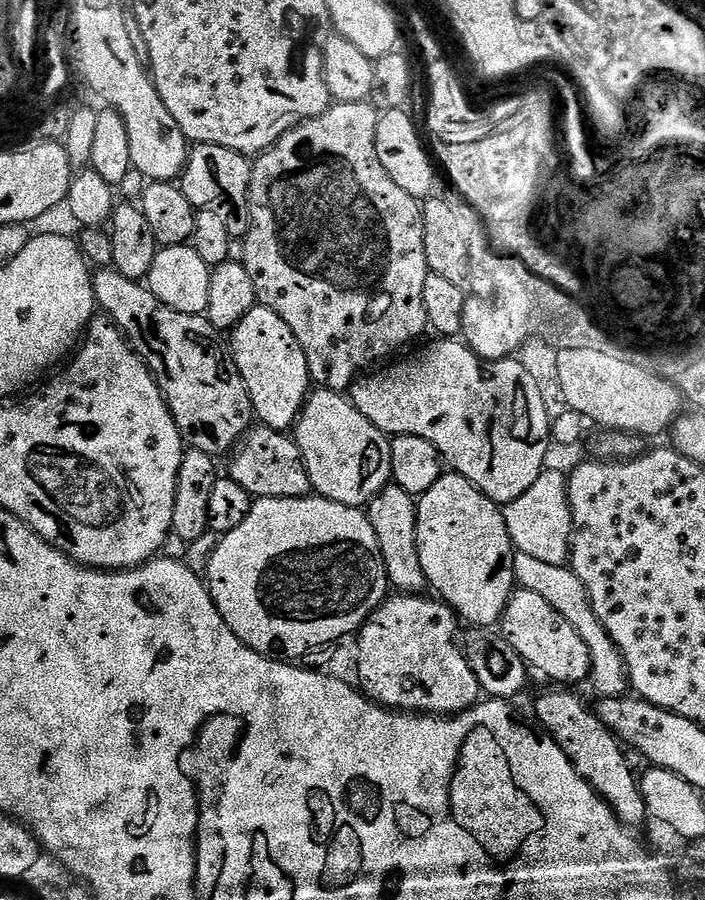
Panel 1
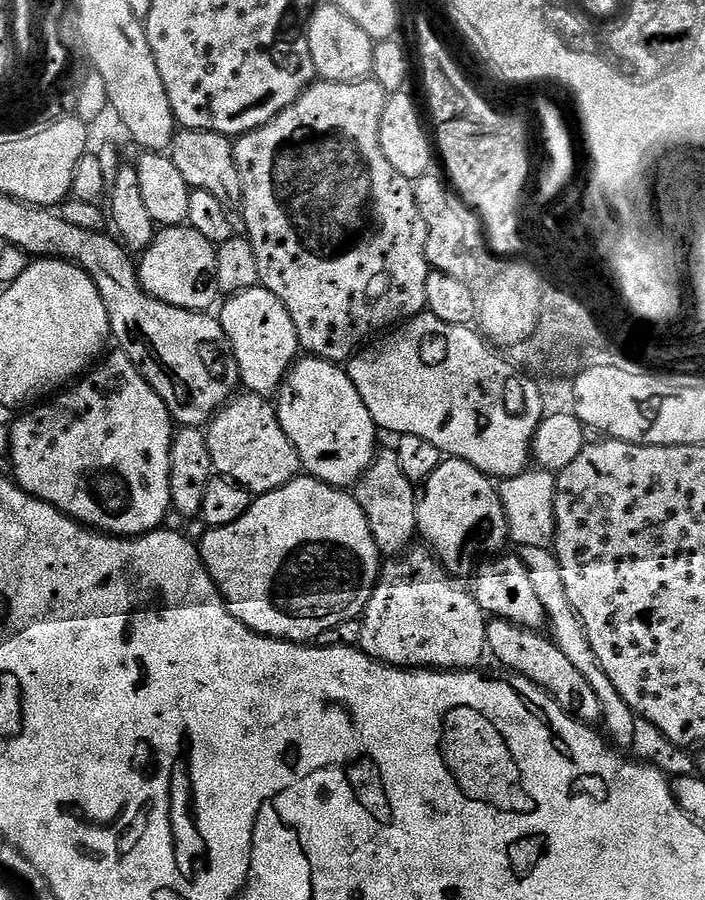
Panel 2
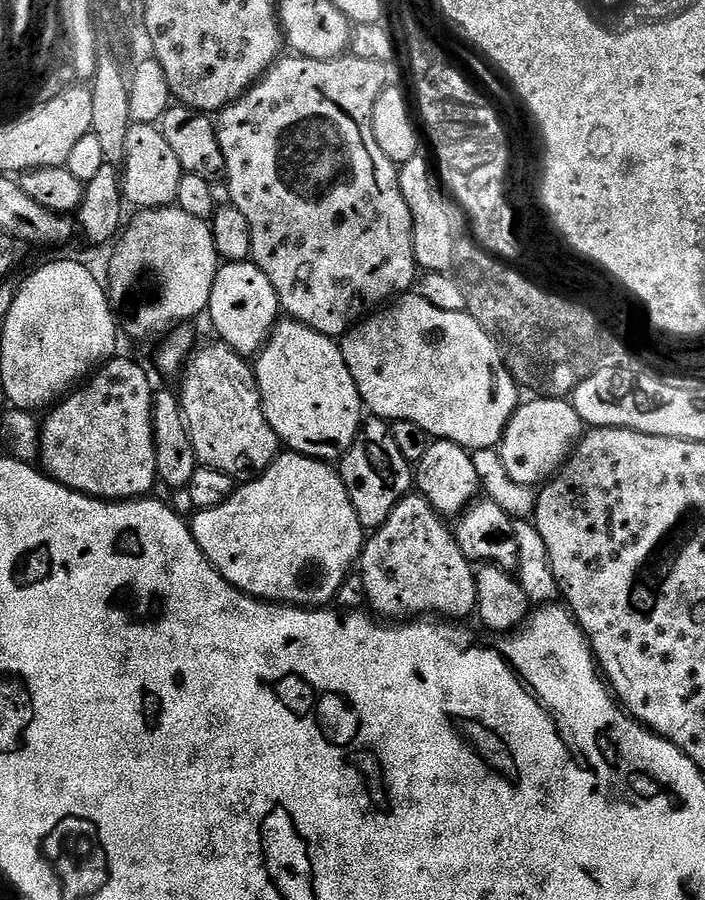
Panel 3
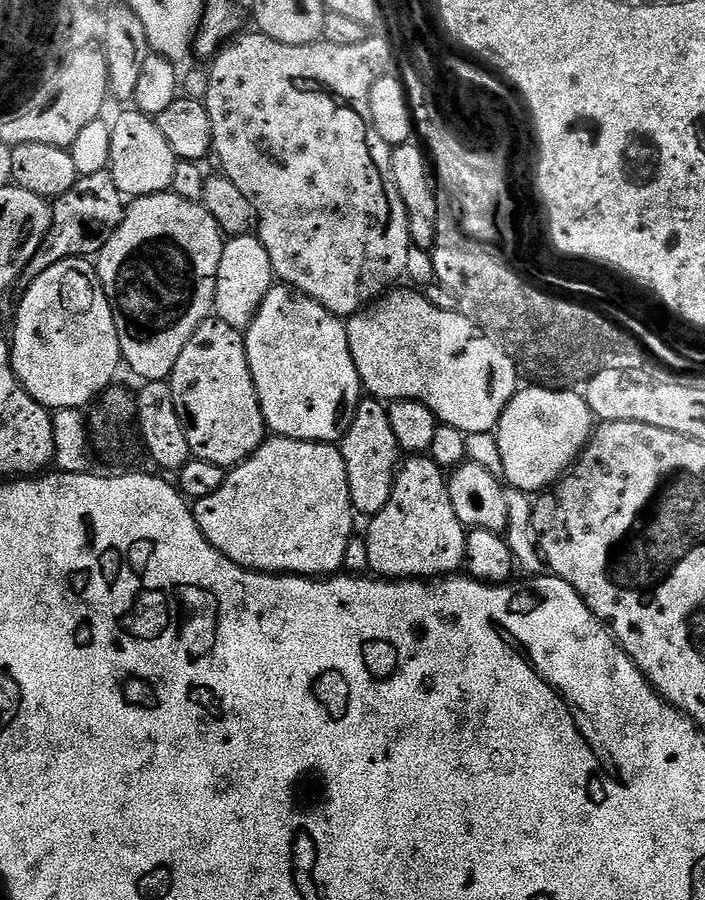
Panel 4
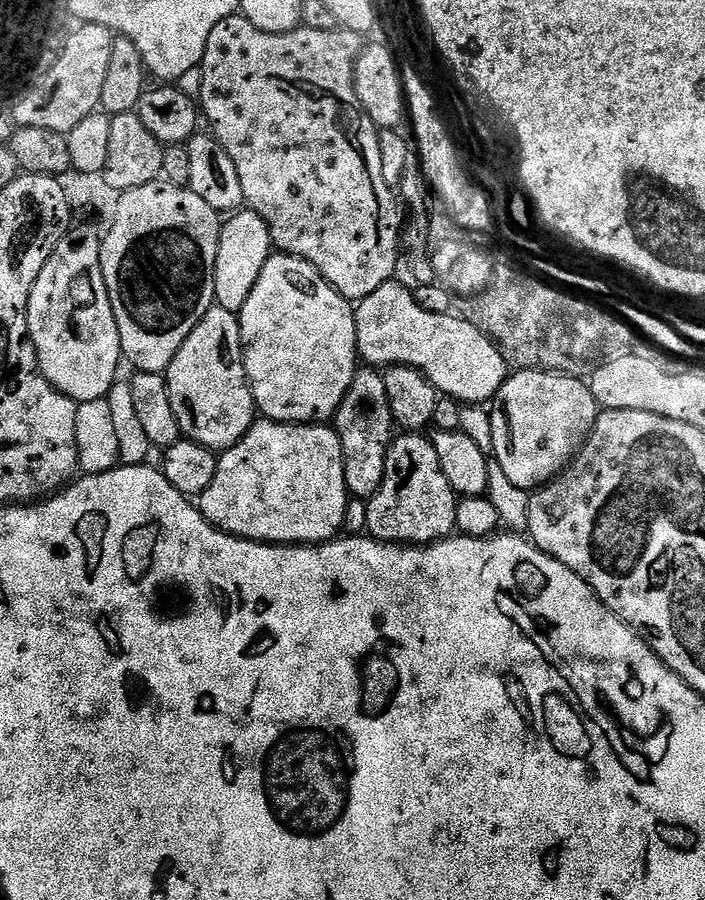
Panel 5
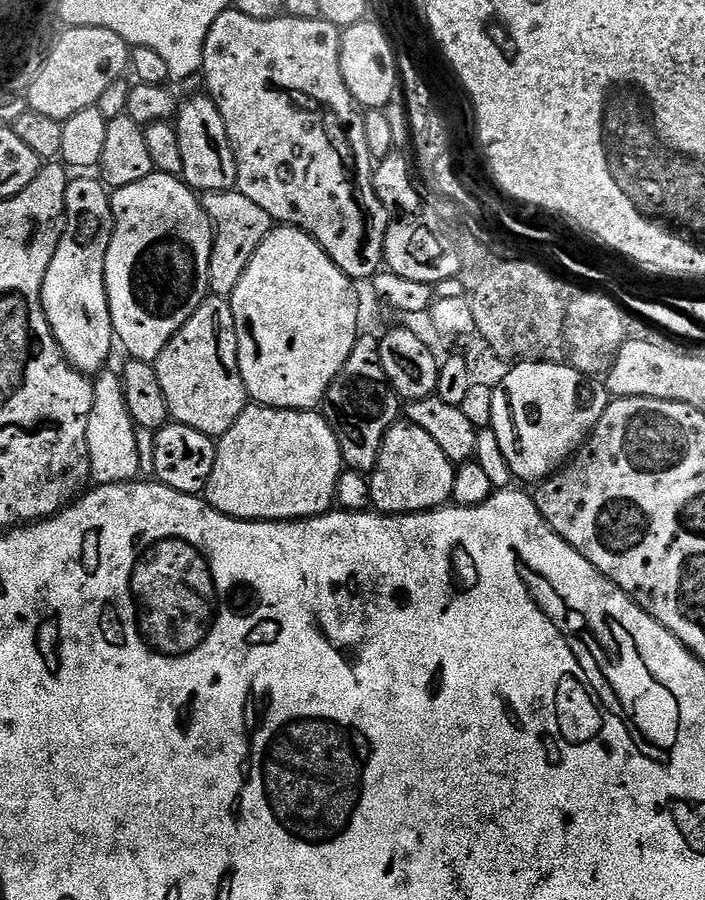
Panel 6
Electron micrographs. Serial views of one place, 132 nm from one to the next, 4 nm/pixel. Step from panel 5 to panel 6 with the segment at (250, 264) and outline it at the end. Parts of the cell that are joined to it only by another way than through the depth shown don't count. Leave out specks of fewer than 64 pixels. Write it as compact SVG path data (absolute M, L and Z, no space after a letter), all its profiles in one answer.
M239 190L230 192L209 192L202 203L212 220L212 253L210 254L210 274L208 286L213 296L231 297L238 286L242 274L246 274L246 266L250 266L250 258L254 250L268 236L274 227L274 221L258 202L250 202L246 194Z

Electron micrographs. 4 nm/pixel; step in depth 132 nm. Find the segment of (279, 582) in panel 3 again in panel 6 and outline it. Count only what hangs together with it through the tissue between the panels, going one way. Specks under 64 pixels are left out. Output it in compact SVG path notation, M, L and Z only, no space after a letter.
M252 402L242 410L242 414L238 414L238 422L234 422L234 426L230 426L230 430L226 430L226 434L219 437L214 458L214 470L210 470L210 478L206 482L202 496L208 501L211 508L216 508L222 514L235 520L307 520L310 516L320 516L323 512L333 511L336 504L338 478L345 468L346 465L338 446L338 438L319 411L299 412L293 408L268 408L264 404Z

